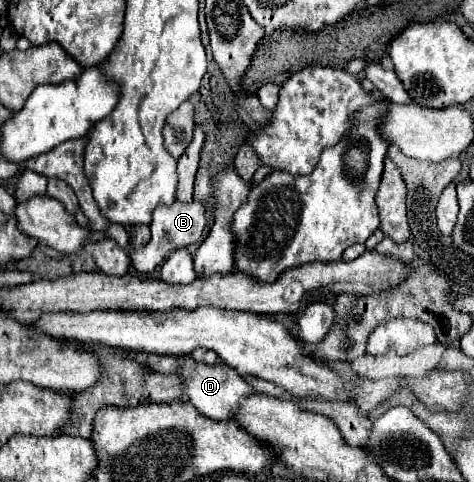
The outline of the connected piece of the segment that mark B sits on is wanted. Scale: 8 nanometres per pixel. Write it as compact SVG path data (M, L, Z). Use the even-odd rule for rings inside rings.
M174 200L170 206L158 206L154 210L154 220L152 220L152 240L150 240L150 244L146 244L146 248L138 248L138 250L130 248L126 230L120 224L110 224L106 228L106 236L110 240L116 240L120 246L124 246L130 252L132 266L138 272L152 272L158 264L162 264L166 260L166 256L170 252L174 252L178 248L186 248L190 244L196 244L202 238L204 226L206 226L206 216L204 214L206 214L206 208L200 202L180 202L180 200Z

